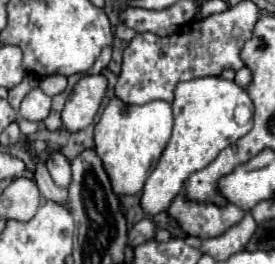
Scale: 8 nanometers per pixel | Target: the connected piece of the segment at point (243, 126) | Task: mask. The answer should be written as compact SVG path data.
M200 77L182 81L174 91L174 131L168 141L158 165L148 175L140 203L146 215L156 215L166 211L176 195L184 191L186 179L204 169L216 155L228 145L236 143L252 129L254 105L244 89L236 81L226 81L222 77Z

